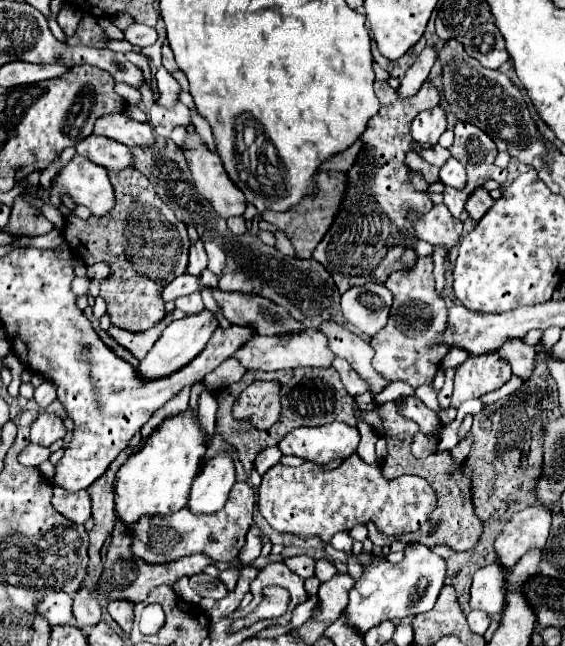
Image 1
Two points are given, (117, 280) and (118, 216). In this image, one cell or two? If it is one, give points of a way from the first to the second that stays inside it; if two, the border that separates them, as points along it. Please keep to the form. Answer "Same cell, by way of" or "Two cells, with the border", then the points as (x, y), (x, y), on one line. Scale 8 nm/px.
Same cell, by way of (113, 259)

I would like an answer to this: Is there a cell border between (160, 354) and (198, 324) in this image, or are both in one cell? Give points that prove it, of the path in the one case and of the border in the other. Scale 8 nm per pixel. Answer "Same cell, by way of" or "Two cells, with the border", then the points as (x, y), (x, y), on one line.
Same cell, by way of (180, 344)

